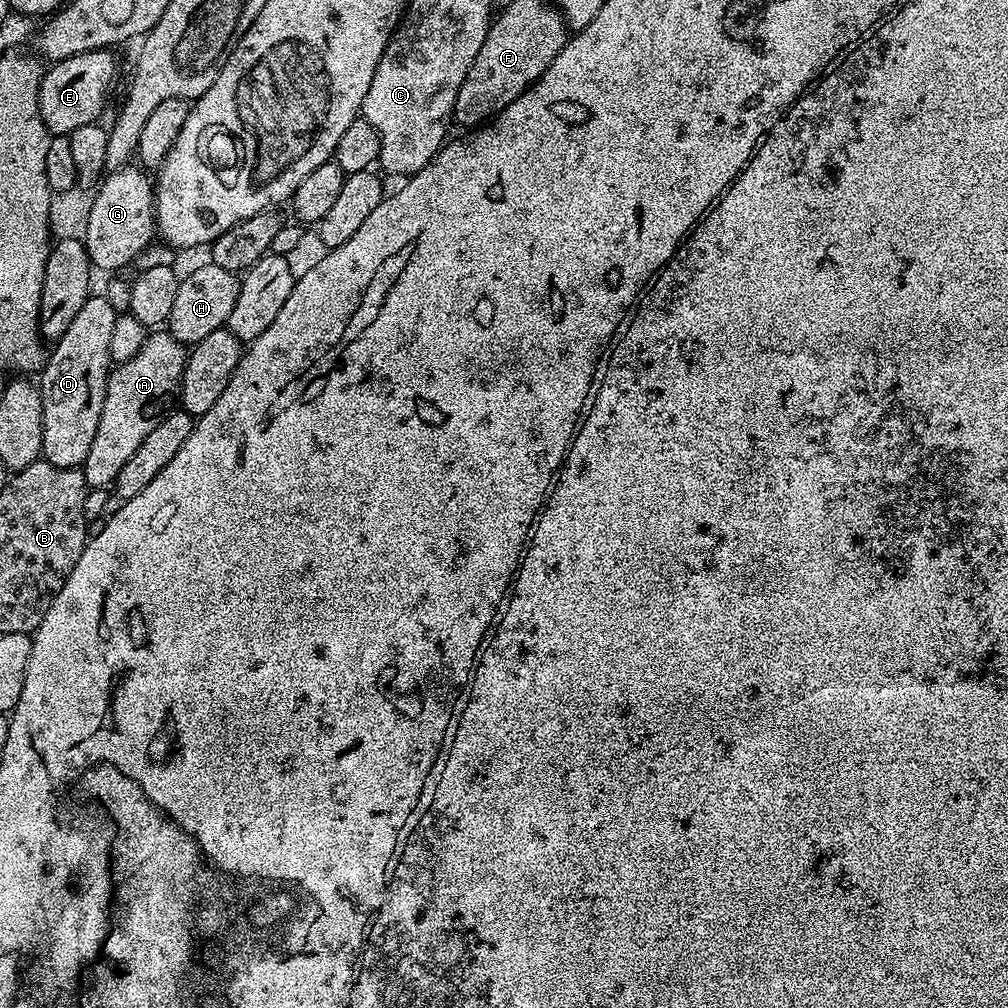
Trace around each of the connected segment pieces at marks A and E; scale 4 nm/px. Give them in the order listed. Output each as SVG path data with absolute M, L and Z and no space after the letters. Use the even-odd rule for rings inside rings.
M156 330L146 338L138 354L134 354L126 362L115 365L109 371L106 398L102 402L102 418L98 418L98 434L94 434L94 446L90 446L90 454L86 454L82 465L89 488L108 488L115 485L118 470L122 470L122 466L126 466L127 460L134 455L134 450L142 446L146 434L150 434L150 430L158 426L160 419L168 415L180 390L188 353L189 349L182 342L175 340L171 332Z
M108 50L99 52L87 52L86 54L74 54L65 60L55 61L52 68L40 77L40 89L38 90L38 110L42 114L42 122L48 127L52 136L68 136L78 126L97 123L104 112L104 103L108 100L108 91L116 80L116 60L113 53Z

